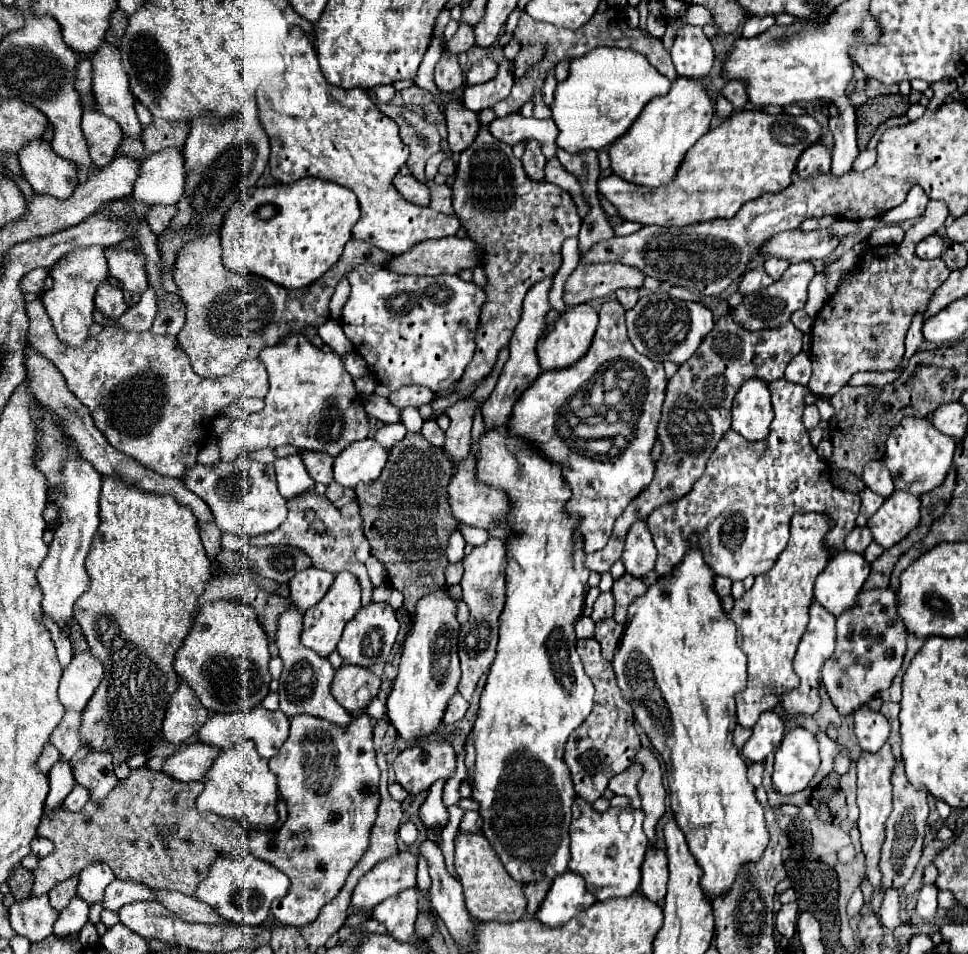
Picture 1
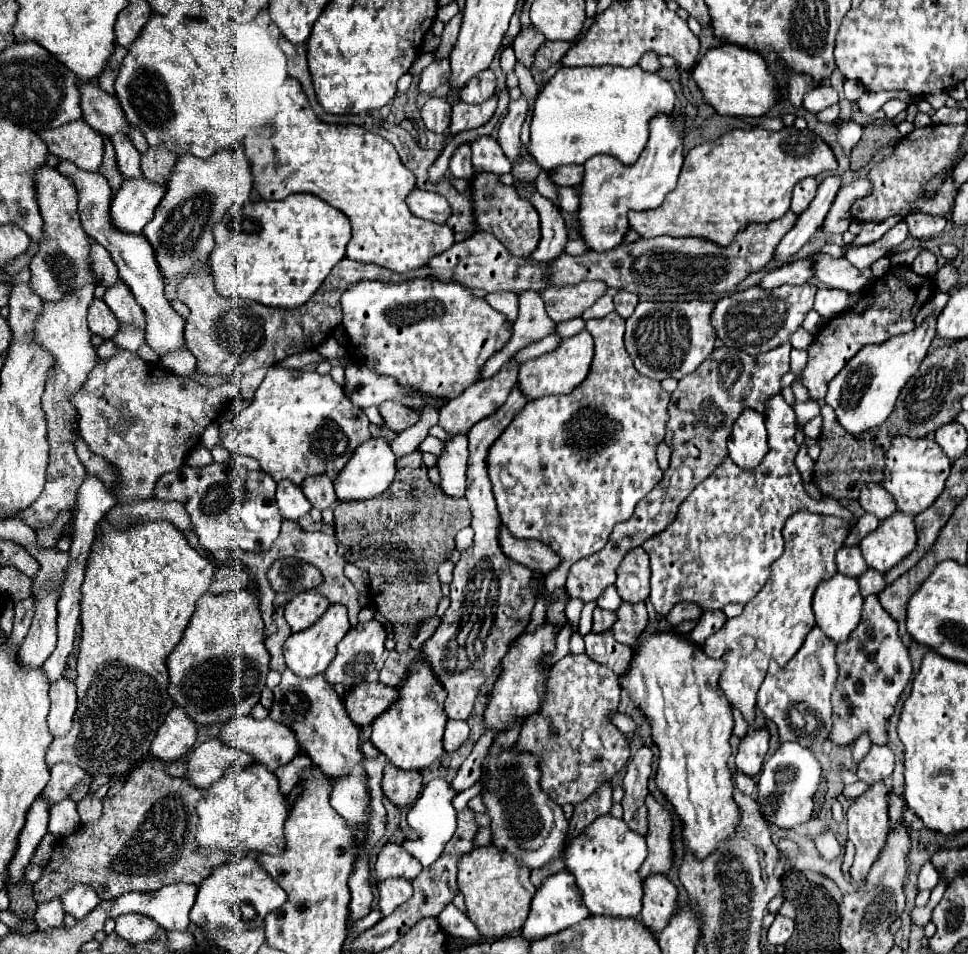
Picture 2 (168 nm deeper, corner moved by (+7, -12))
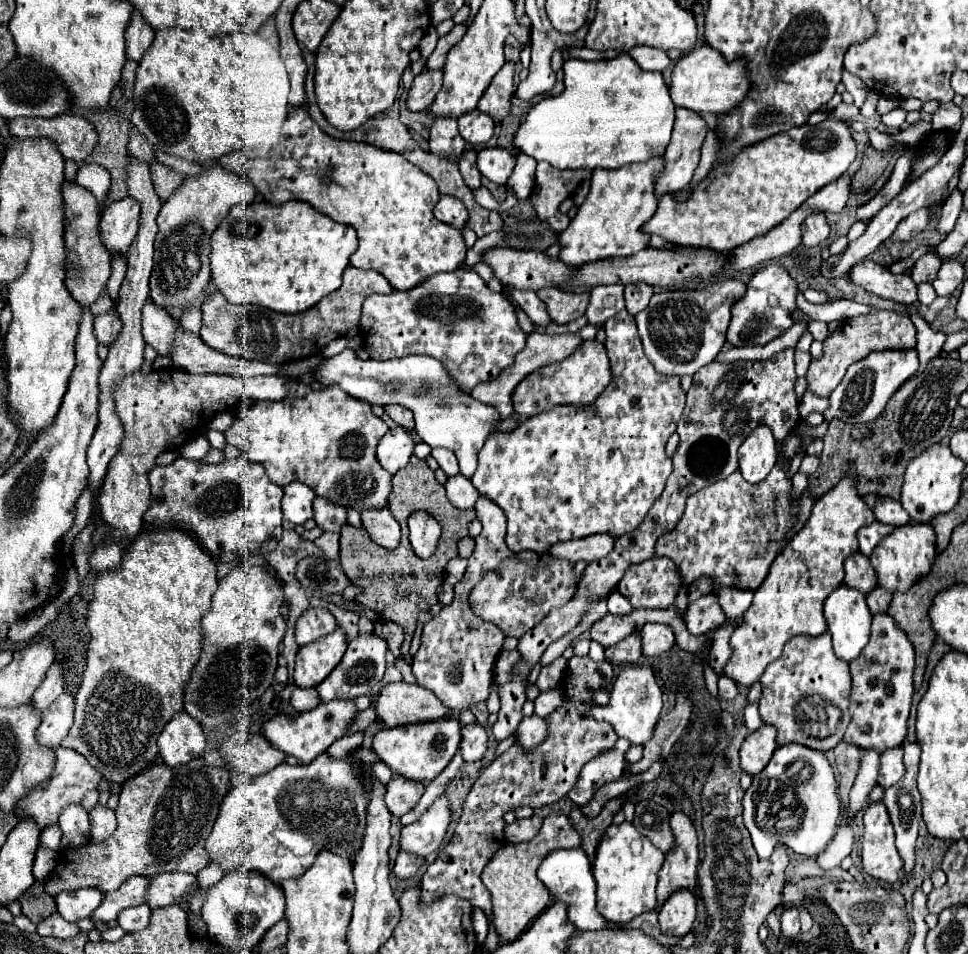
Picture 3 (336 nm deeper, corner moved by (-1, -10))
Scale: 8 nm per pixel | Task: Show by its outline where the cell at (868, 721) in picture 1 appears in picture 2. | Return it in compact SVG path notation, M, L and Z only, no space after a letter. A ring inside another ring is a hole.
M872 746L868 756L858 764L858 778L866 784L888 780L894 770L894 754L888 746Z

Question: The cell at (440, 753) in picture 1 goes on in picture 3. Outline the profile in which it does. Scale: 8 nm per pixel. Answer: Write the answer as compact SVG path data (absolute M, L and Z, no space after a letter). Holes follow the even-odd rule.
M394 774L392 780L388 782L388 790L386 790L386 806L390 808L390 812L394 816L404 816L406 812L410 812L418 800L424 794L424 784L422 782L414 782L414 780L406 780L404 776Z

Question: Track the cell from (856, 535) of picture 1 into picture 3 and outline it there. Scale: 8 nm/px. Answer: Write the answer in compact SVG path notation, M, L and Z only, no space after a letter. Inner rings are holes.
M854 552L846 558L844 562L844 570L846 570L846 578L844 584L850 584L852 588L858 588L860 592L870 592L870 588L874 588L876 584L876 572L870 564L870 558L864 556L862 552Z

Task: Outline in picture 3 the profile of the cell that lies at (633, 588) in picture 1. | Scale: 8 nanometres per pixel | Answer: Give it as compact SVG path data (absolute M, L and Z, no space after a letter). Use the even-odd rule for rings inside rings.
M644 624L638 632L642 638L642 652L644 656L656 656L672 648L674 632L666 624Z

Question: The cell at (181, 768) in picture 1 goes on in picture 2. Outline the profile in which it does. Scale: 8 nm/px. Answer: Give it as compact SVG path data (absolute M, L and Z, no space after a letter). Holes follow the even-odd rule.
M210 738L188 756L186 778L194 786L208 788L218 782L230 766L238 766L238 770L242 770L242 766L254 762L256 760L250 758L250 754L244 754L244 750L234 750L234 746L226 746L218 738Z

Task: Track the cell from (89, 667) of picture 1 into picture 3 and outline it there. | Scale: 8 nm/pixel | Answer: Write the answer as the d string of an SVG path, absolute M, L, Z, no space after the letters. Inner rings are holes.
M64 692L42 712L42 724L38 728L38 742L48 748L58 748L74 724L74 696Z

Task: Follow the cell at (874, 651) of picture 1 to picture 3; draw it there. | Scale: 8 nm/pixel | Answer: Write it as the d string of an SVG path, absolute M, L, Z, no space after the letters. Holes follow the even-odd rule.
M888 612L874 614L870 642L856 660L850 660L852 692L850 692L850 724L844 740L860 748L876 748L878 752L898 746L906 740L906 722L914 696L914 646L906 632Z

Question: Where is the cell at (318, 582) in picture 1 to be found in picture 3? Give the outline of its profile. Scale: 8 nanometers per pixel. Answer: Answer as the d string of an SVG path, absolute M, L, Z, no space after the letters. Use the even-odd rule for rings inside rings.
M308 608L296 622L296 642L308 644L336 628L336 618L324 608Z

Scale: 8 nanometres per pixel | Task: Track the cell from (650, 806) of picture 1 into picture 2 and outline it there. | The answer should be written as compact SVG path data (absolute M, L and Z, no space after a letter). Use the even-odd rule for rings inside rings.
M652 796L646 798L648 806L648 858L640 868L640 878L648 878L650 874L666 874L674 866L674 848L672 848L672 816L670 812L658 804Z

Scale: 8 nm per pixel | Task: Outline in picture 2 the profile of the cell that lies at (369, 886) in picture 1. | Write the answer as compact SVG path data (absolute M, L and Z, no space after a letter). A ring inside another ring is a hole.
M388 842L384 844L384 848L376 858L374 876L378 880L390 878L390 876L404 876L408 880L414 880L420 870L422 870L422 864L402 844Z

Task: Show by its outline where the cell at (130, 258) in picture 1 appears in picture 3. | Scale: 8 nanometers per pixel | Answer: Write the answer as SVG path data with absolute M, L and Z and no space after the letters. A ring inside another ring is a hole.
M148 298L146 304L142 306L142 336L146 344L156 348L158 354L168 356L174 330L176 330L176 322L172 320L172 316L164 308L158 308Z

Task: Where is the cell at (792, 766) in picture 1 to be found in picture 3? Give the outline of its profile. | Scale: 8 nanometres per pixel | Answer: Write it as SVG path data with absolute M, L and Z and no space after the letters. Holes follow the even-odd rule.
M786 744L778 746L768 766L754 776L752 786L746 790L742 800L744 804L744 824L752 836L752 844L760 858L770 858L776 844L784 844L798 854L816 856L820 854L828 842L834 838L836 822L840 816L840 802L838 802L838 782L832 772L830 762L826 760L824 752L806 748L802 744Z

